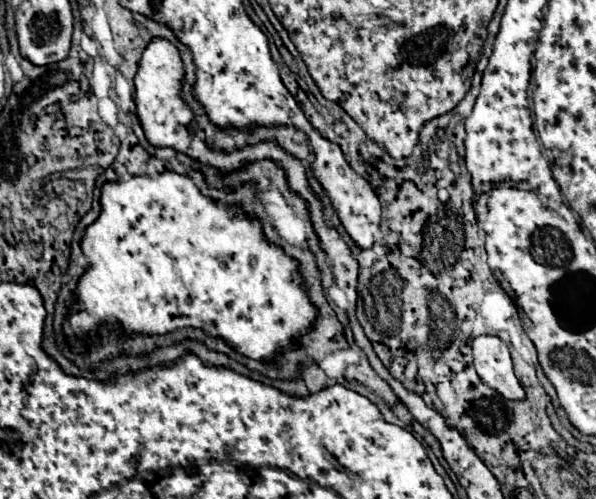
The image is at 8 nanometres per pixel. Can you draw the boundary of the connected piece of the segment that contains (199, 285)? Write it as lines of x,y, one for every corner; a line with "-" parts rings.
163,172
159,176
133,176
129,180
107,182
103,186
103,194
101,194
101,216
95,224
91,224
85,230
81,248
87,258
87,272
79,280
77,304
71,308
67,322
65,322
67,338
81,338
83,334
91,334
93,330
97,330
97,326
101,322
115,322
115,320
125,326
125,332
145,332
145,334
165,334
165,332
171,332
177,328
197,326
197,328
203,328
211,336
225,338
233,348
237,348
239,352
243,352
249,358
271,362
279,350
295,348
297,346
295,338
307,334
317,316
317,308
309,302
309,296
303,286
303,278
299,276
297,260
293,260
281,248
271,246
265,240
259,220
251,220
249,216
241,214
239,210
231,210
219,202
205,198
199,192
199,188
193,184
191,178
175,174
175,172

